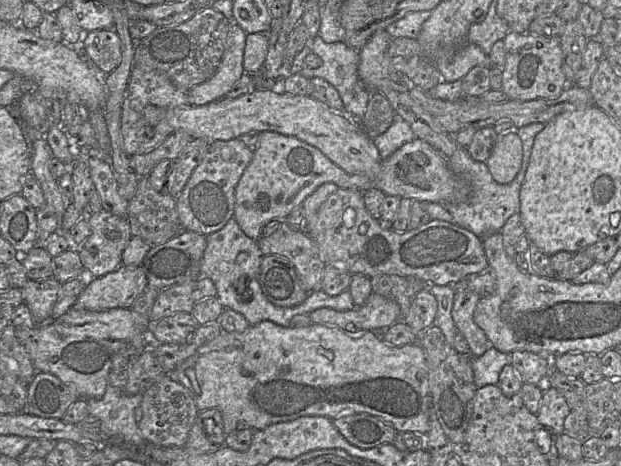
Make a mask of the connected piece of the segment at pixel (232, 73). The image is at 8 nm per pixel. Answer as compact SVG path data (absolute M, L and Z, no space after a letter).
M231 22L225 51L217 72L207 81L188 91L189 105L201 106L224 98L245 73L243 67L246 45L245 31Z

